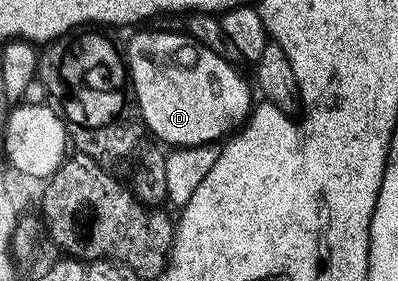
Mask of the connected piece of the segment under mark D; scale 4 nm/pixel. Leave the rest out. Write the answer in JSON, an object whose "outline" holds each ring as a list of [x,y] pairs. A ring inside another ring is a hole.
{"outline":[[[143,29],[128,39],[125,60],[133,100],[139,107],[144,126],[150,135],[152,133],[160,137],[155,139],[164,146],[199,146],[222,142],[228,135],[234,134],[251,115],[252,86],[247,86],[246,79],[234,69],[236,66],[232,62],[195,41],[186,32],[154,33],[151,29]]]}

